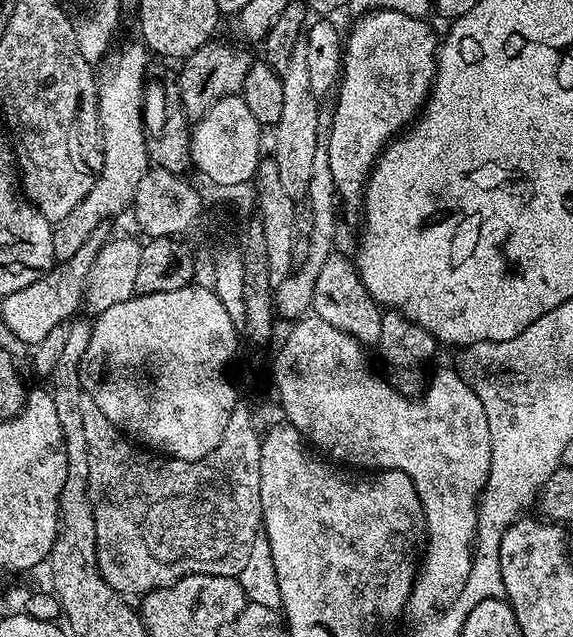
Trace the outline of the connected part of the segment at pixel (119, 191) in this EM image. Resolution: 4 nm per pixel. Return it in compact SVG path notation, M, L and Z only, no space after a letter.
M135 42L130 44L113 63L105 62L99 68L100 136L104 138L102 169L96 177L94 189L86 193L82 205L78 205L78 209L74 209L70 217L55 224L52 236L57 260L63 261L74 257L74 253L78 253L82 245L86 245L86 237L90 237L90 233L94 233L98 225L112 221L123 207L131 208L136 198L138 181L142 181L144 174L150 170L143 112L144 81L149 70L150 52L143 42Z

